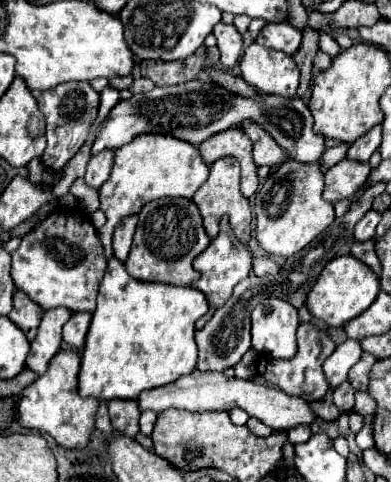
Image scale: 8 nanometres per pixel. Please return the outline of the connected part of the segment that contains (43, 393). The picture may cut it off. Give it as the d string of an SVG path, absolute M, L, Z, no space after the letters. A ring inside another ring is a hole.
M59 350L49 364L49 370L23 390L19 402L19 424L23 428L39 430L55 438L61 448L85 448L95 430L95 414L99 408L97 398L81 398L77 392L77 372L81 356L75 350Z

